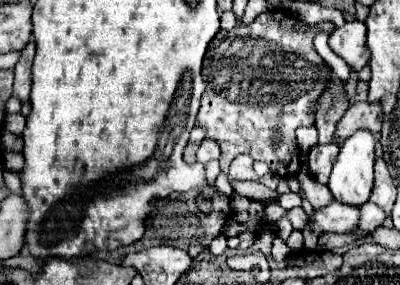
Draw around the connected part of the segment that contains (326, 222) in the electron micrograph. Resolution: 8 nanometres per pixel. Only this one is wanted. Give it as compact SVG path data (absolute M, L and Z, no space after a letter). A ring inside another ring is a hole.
M331 202L331 204L315 210L313 218L303 228L305 248L315 250L317 240L319 240L321 234L327 234L327 232L337 232L337 234L351 232L357 222L359 222L359 208L347 208L345 204Z

